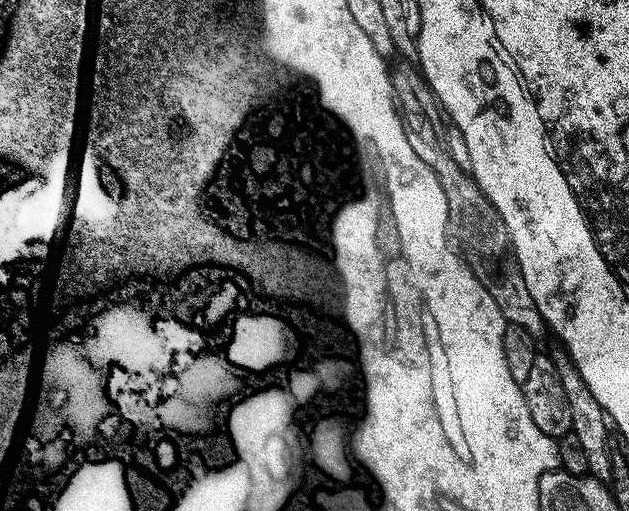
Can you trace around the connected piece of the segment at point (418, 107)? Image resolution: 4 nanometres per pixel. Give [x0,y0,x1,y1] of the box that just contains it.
[390,65,545,340]

